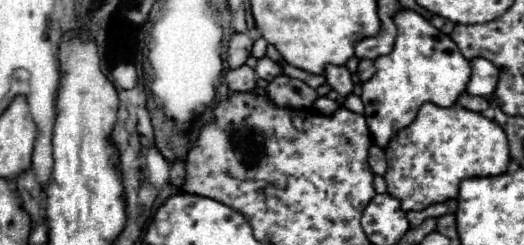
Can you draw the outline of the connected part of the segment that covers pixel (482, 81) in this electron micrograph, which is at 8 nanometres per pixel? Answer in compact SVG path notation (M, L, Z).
M476 58L470 64L472 64L472 76L466 86L466 92L474 94L474 96L490 96L496 88L496 80L498 80L496 66L484 58Z

